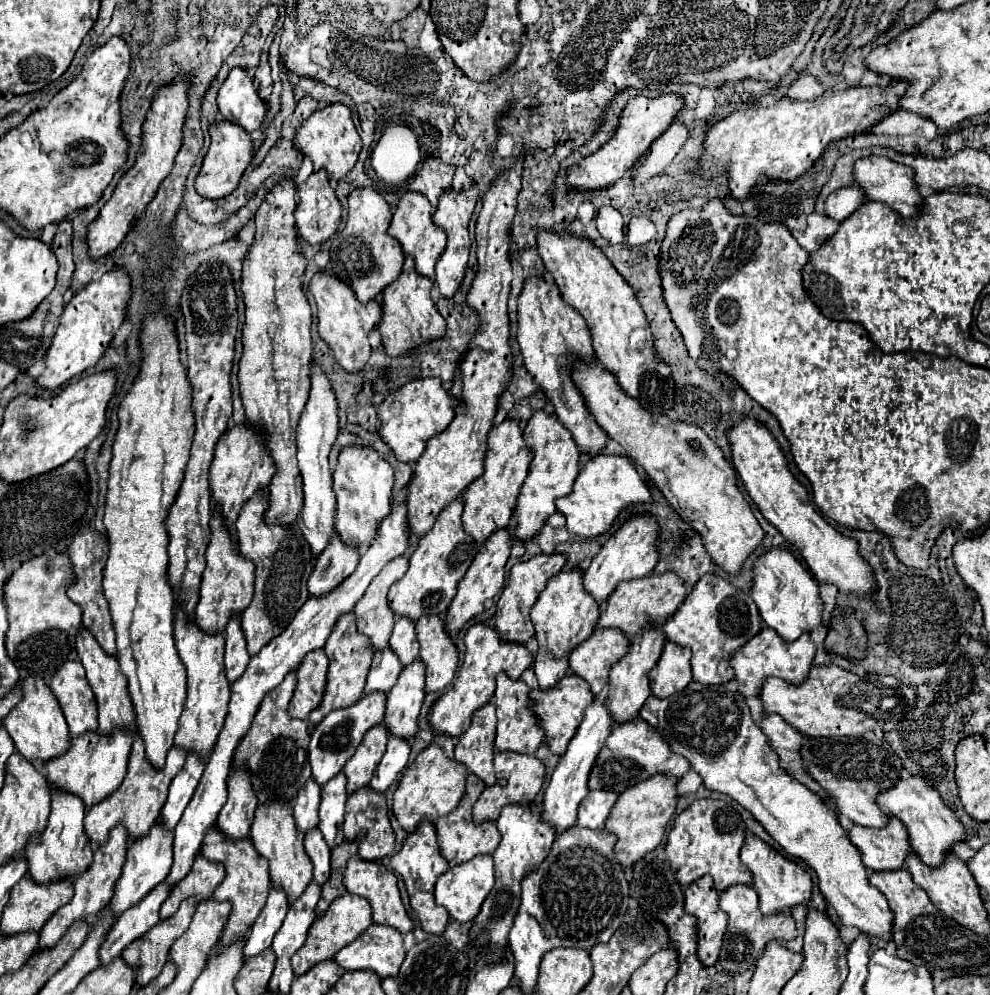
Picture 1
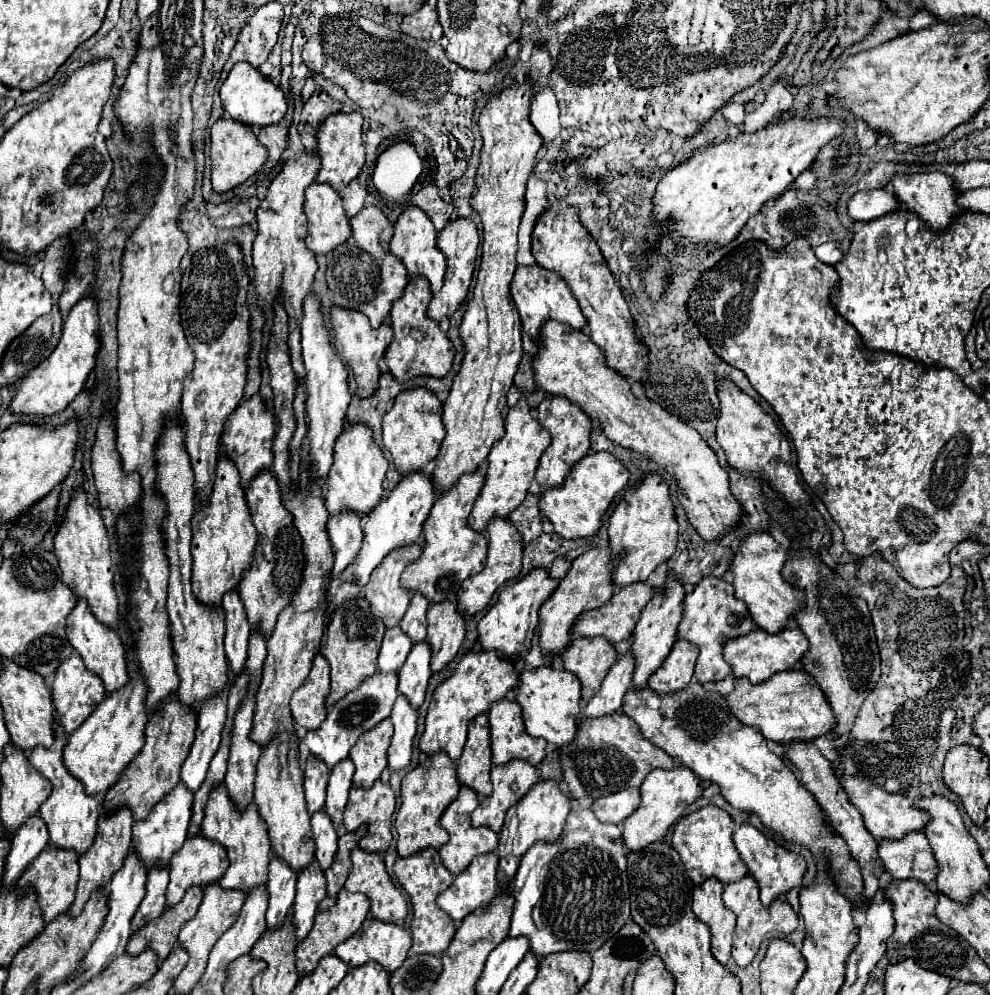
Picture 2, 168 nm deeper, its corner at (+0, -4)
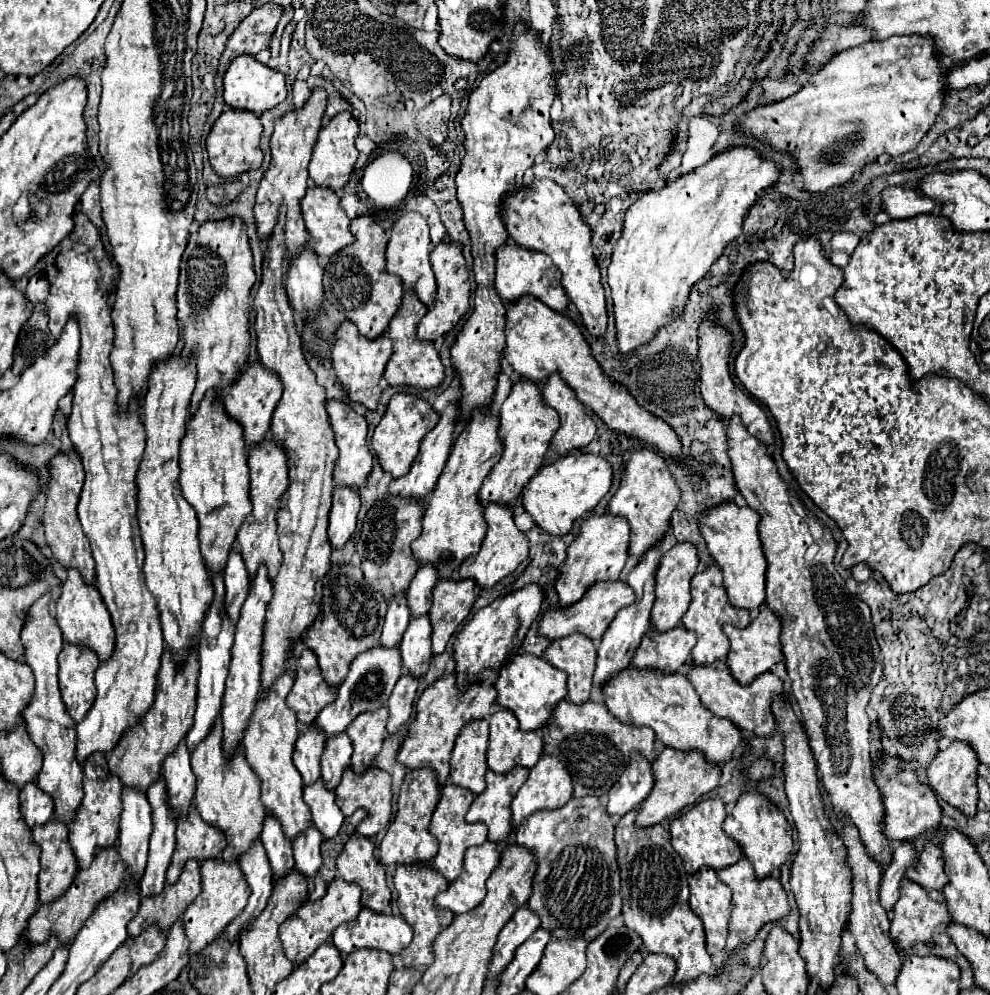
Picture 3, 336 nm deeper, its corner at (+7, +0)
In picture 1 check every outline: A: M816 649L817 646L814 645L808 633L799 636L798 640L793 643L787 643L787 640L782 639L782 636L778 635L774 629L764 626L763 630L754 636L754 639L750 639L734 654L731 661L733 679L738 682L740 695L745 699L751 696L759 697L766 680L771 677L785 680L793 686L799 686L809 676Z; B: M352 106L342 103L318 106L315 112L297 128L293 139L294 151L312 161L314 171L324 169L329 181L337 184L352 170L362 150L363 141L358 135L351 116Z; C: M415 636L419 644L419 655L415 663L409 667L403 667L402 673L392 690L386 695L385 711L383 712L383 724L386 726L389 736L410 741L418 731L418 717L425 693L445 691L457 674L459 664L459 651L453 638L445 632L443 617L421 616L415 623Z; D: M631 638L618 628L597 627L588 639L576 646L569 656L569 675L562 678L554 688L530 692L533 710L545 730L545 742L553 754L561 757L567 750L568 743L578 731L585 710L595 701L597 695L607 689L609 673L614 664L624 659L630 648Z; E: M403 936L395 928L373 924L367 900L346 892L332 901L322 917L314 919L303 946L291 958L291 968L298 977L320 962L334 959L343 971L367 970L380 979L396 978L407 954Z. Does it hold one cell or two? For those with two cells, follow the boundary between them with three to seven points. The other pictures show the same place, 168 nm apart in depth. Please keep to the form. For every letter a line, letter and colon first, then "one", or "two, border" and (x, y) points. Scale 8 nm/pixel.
A: one
B: one
C: two, border (418, 658), (422, 663), (424, 671), (425, 692)
D: two, border (570, 672), (579, 675), (595, 696)
E: two, border (372, 924), (345, 945), (334, 958)

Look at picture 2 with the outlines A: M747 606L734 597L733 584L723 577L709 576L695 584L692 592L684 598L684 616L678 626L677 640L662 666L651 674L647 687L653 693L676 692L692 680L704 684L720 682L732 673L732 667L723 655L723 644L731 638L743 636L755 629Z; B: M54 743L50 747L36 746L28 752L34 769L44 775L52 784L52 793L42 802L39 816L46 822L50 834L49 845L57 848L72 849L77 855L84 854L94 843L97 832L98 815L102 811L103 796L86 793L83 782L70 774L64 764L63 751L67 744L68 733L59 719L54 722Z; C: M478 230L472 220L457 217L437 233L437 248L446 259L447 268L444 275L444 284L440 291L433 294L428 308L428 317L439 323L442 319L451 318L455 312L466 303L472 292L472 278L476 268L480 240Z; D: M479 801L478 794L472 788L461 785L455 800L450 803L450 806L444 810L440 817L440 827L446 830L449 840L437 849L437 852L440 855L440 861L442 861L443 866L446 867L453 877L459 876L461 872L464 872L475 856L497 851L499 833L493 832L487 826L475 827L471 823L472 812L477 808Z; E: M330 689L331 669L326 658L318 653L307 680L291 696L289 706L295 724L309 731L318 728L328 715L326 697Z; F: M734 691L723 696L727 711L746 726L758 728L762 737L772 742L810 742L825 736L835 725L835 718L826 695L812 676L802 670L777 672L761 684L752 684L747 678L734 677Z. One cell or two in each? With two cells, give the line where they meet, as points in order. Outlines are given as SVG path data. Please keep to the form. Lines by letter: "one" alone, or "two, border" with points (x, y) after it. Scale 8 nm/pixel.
A: two, border (677, 639), (691, 641), (698, 649), (692, 675), (694, 679)
B: one
C: one
D: one
E: one
F: one

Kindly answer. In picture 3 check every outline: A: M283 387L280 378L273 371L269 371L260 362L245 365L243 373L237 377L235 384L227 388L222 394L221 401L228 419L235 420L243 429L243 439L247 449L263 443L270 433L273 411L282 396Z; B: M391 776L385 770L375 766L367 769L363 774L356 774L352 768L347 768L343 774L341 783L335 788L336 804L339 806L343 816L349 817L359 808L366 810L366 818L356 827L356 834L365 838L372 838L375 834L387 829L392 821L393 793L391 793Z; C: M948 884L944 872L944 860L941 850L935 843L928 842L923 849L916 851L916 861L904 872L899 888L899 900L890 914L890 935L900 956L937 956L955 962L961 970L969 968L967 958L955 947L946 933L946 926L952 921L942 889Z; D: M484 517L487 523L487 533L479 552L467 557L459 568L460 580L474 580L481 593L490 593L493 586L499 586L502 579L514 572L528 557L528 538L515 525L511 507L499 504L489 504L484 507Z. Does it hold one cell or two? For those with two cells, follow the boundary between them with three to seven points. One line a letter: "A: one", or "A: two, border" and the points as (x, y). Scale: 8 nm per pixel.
A: one
B: one
C: two, border (904, 877), (906, 876), (928, 889), (938, 889), (941, 891)
D: one

